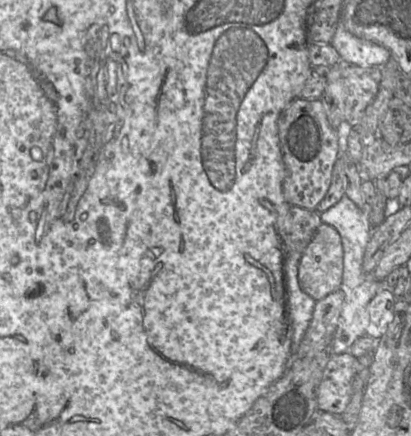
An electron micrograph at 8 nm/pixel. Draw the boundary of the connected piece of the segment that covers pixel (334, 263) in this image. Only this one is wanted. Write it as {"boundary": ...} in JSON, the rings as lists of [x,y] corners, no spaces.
{"boundary":[[[322,223],[301,255],[299,285],[315,301],[322,300],[340,288],[343,268],[341,237],[335,228]]]}

